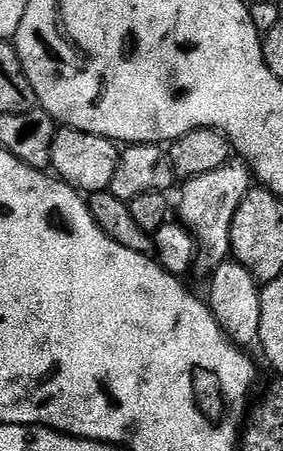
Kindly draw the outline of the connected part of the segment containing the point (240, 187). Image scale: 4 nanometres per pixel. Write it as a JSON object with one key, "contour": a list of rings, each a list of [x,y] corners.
{"contour":[[[230,160],[211,172],[203,172],[196,174],[194,178],[184,179],[180,186],[181,195],[178,196],[177,202],[175,198],[175,214],[197,243],[196,269],[198,271],[201,269],[202,275],[208,276],[230,257],[231,220],[235,220],[239,204],[243,204],[243,200],[249,195],[251,171],[244,161]]]}

